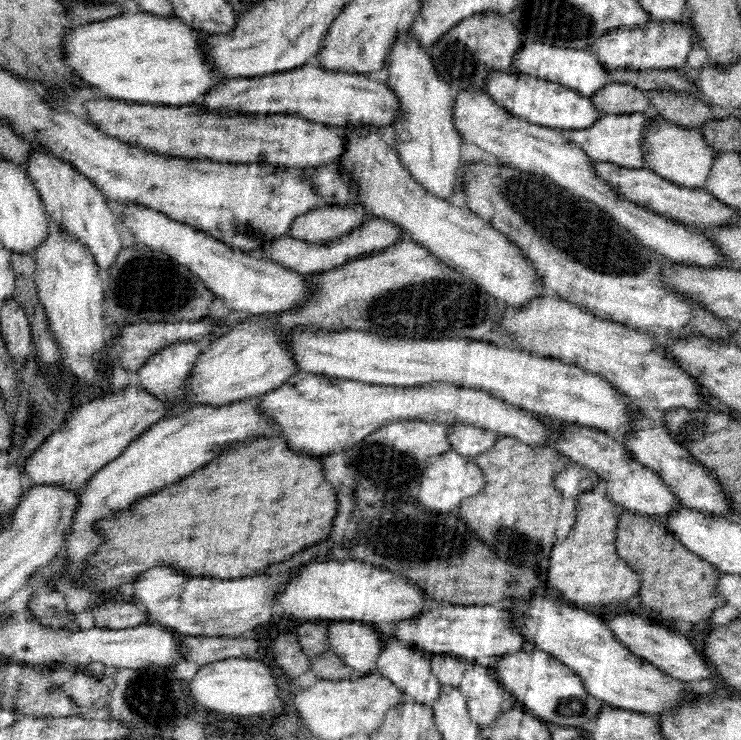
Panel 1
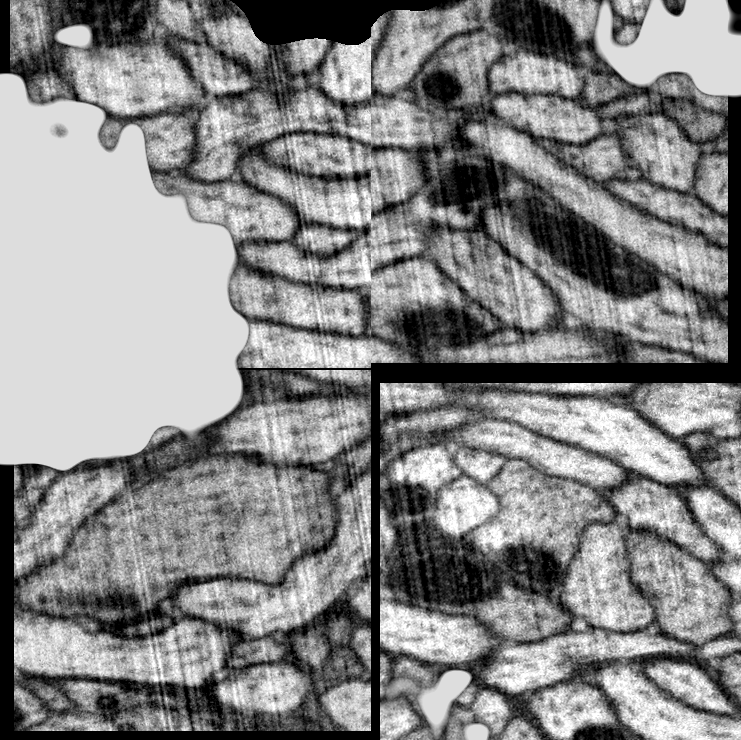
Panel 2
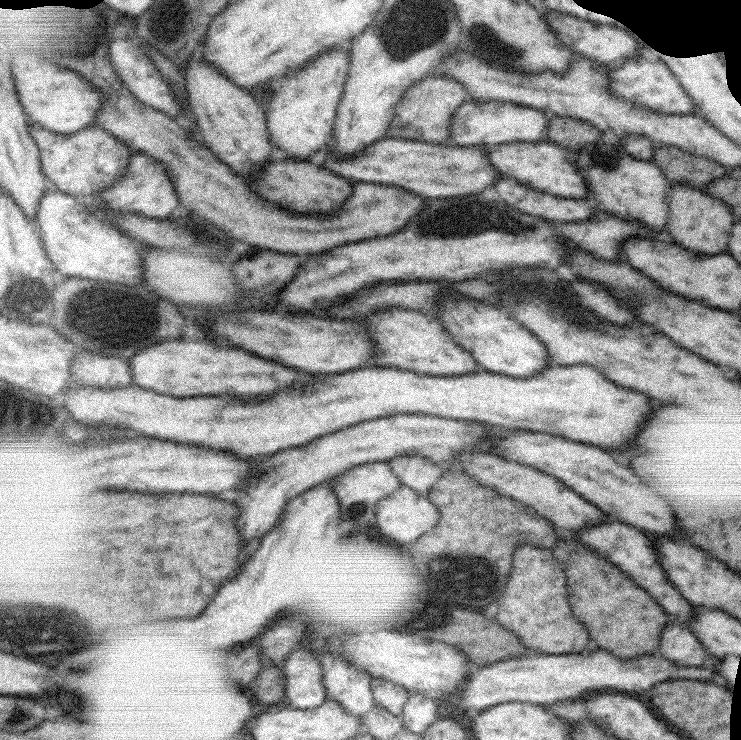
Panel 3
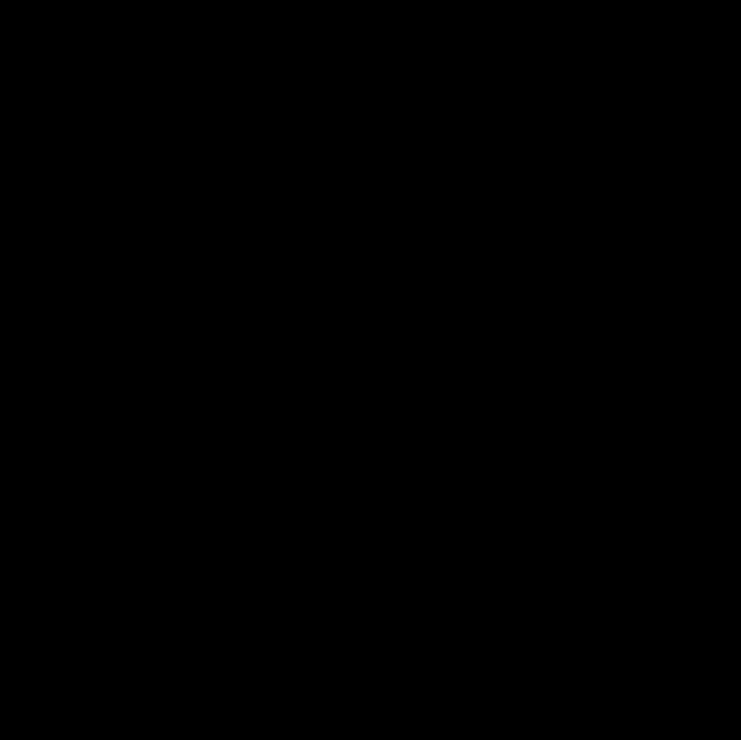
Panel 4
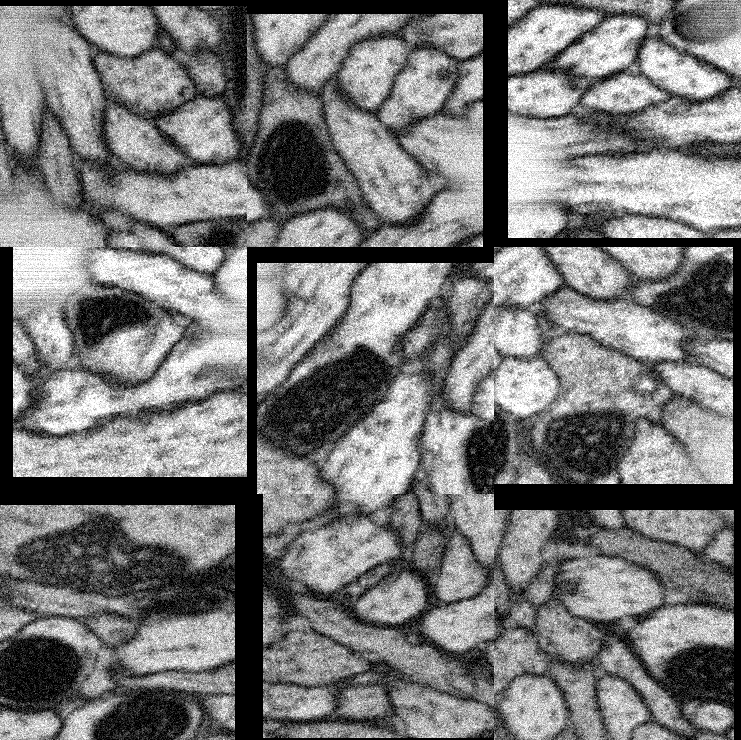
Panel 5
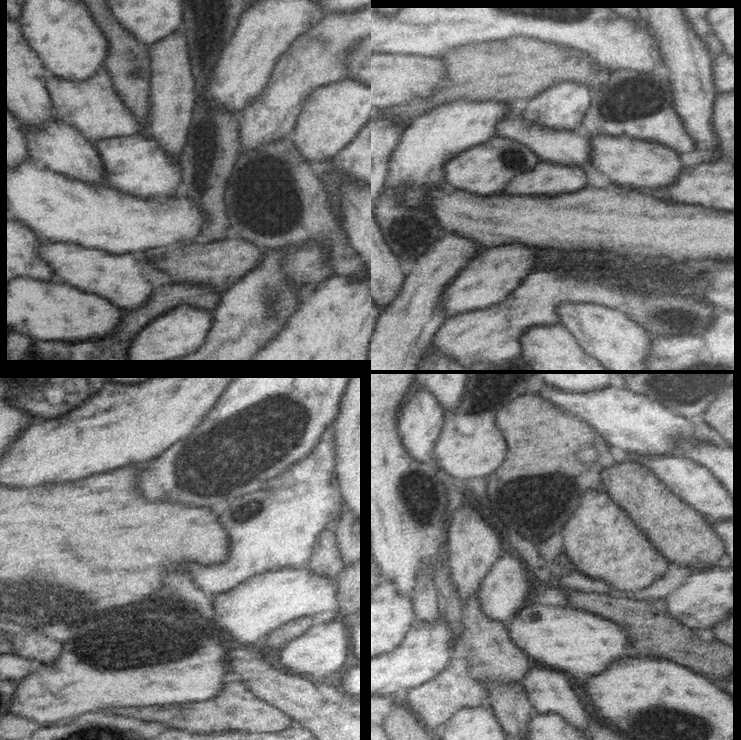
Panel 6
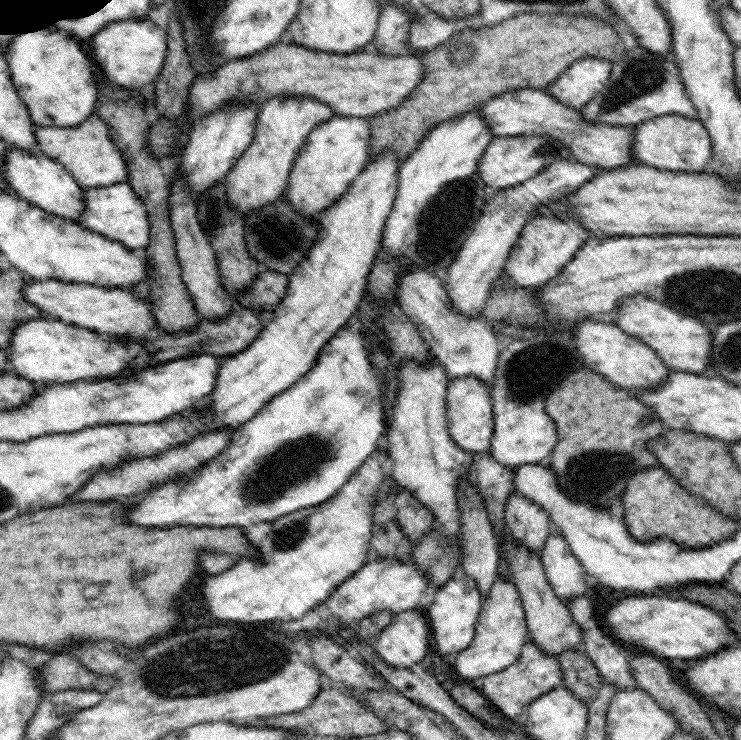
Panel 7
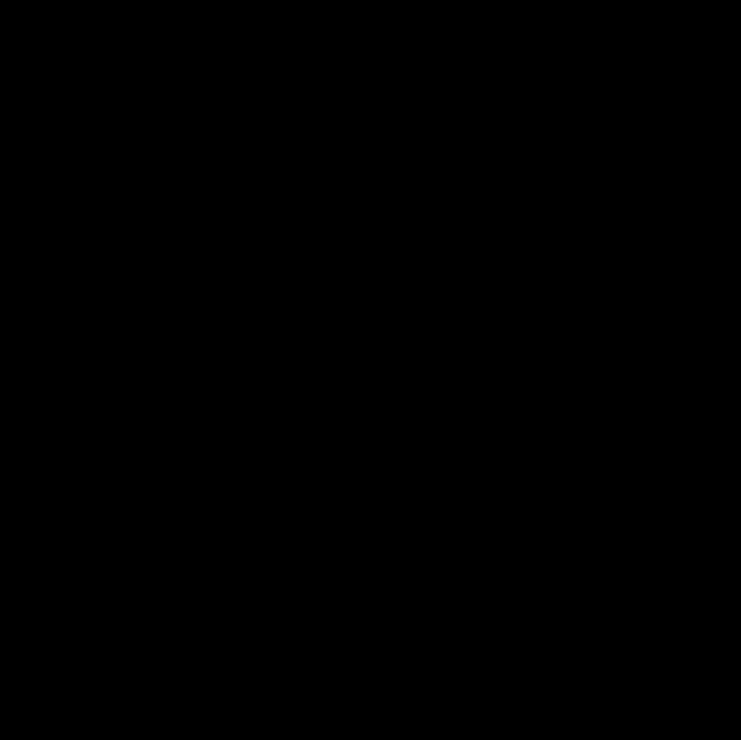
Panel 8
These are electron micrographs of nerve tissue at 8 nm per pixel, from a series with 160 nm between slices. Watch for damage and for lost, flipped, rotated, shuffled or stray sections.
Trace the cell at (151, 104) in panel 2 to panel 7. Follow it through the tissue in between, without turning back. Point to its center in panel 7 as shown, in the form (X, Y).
(49, 70)

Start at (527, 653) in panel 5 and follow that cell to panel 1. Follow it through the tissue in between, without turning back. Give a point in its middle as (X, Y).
(405, 727)

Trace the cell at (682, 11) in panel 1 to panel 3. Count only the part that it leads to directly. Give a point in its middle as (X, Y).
(607, 44)

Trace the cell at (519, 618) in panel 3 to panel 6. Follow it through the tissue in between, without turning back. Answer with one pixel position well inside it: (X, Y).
(601, 539)

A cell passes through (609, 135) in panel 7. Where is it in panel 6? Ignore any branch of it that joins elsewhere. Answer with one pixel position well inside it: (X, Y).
(561, 146)

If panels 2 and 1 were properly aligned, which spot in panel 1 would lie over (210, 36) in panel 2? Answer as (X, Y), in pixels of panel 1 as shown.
(200, 18)

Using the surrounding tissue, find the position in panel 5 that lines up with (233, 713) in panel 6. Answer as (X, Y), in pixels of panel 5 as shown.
(328, 652)

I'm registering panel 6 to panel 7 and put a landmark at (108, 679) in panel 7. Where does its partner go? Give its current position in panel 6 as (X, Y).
(39, 644)

